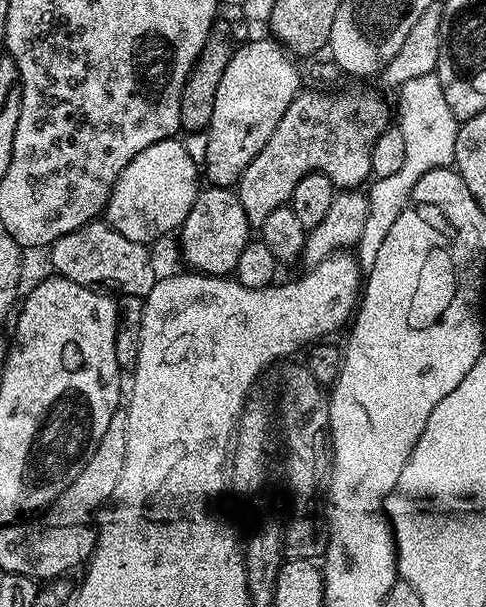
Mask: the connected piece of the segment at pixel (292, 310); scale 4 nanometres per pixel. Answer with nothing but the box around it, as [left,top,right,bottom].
[119,251,363,531]

